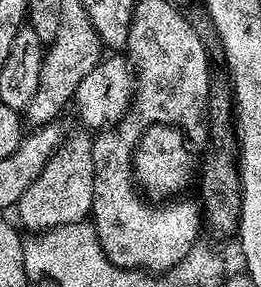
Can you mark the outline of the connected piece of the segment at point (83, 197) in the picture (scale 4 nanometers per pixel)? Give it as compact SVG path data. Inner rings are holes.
M78 131L73 133L72 136L71 133L64 135L63 141L59 143L58 148L49 158L45 170L41 170L41 174L37 174L33 186L29 186L29 190L25 190L25 194L21 194L17 205L20 220L18 220L18 223L20 225L23 223L28 228L26 230L28 233L48 232L51 228L60 228L66 224L75 224L79 220L87 220L91 215L91 203L93 202L93 139L86 131Z

